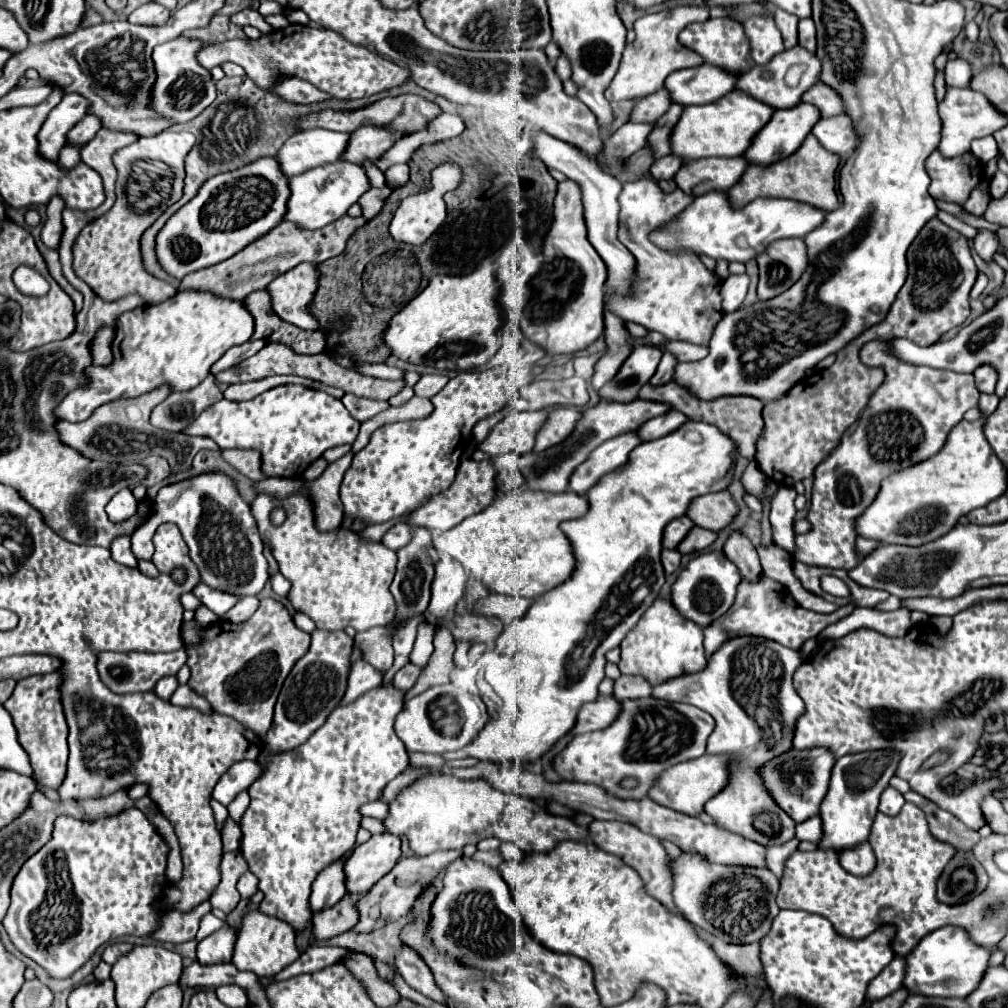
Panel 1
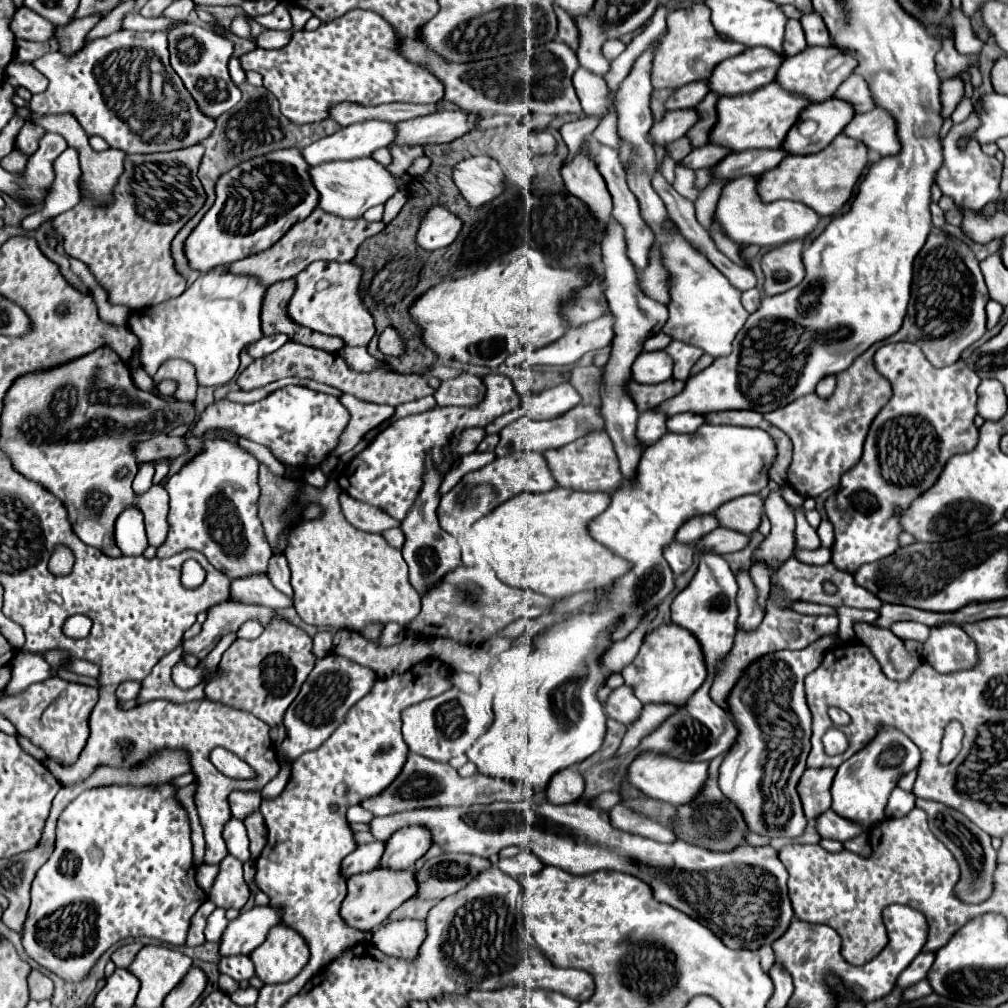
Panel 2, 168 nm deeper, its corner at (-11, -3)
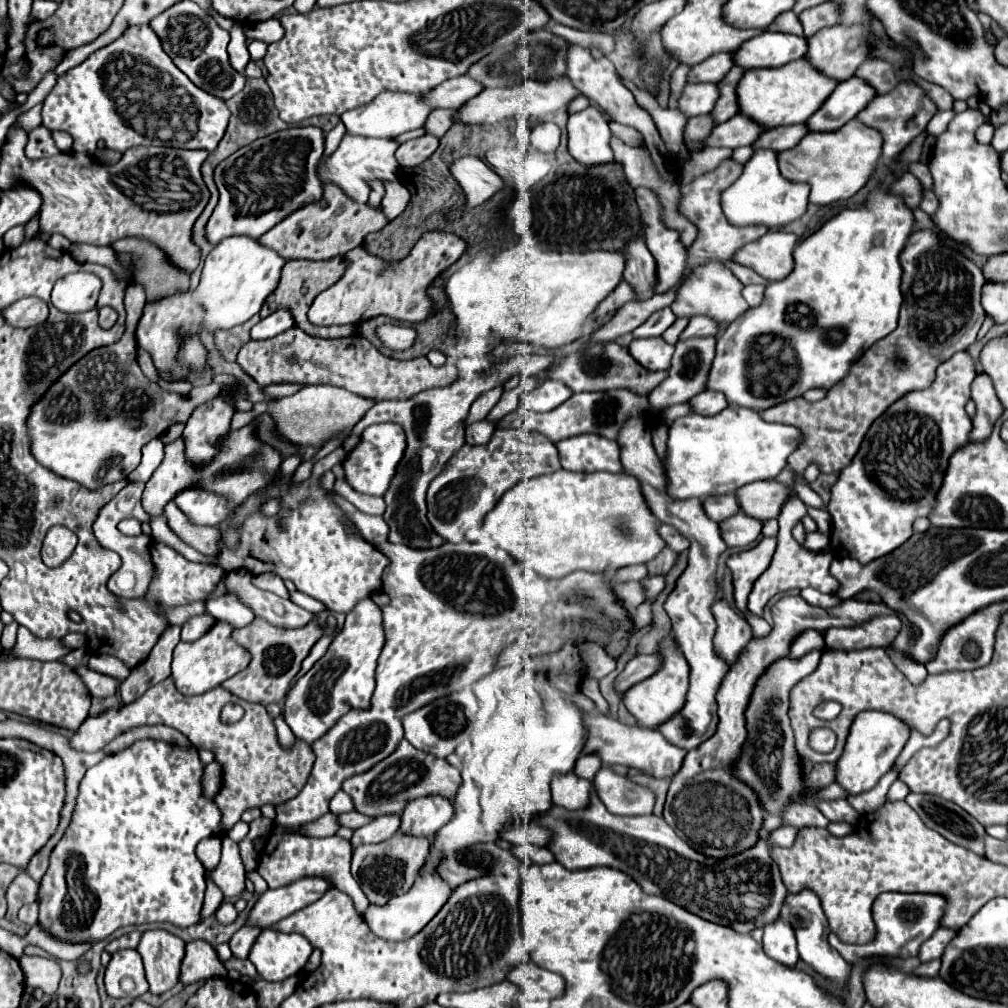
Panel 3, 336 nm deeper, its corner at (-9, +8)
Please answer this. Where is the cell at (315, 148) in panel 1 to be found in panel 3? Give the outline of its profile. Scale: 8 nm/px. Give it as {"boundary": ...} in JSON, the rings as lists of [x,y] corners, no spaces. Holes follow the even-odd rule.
{"boundary":[[[382,92],[374,98],[374,102],[348,110],[344,112],[340,118],[346,126],[348,134],[356,134],[356,136],[372,136],[372,138],[394,138],[398,134],[404,134],[408,130],[416,130],[422,128],[428,114],[432,112],[430,106],[426,106],[420,100],[422,94],[398,94],[398,92]]]}

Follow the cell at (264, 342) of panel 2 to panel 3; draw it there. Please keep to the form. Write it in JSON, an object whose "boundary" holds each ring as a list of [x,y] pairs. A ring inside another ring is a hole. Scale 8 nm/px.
{"boundary":[[[276,310],[274,314],[270,314],[268,318],[258,322],[252,328],[250,336],[252,336],[252,340],[268,340],[268,338],[278,336],[280,332],[286,332],[292,326],[294,326],[294,318],[290,316],[290,312],[288,310]]]}

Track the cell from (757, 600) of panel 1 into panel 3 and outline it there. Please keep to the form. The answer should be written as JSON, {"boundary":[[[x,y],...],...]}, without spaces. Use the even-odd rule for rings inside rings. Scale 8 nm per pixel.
{"boundary":[[[784,596],[774,604],[772,632],[764,638],[752,638],[744,648],[744,654],[736,658],[736,662],[730,666],[728,674],[720,684],[720,690],[716,694],[718,716],[720,716],[716,734],[704,744],[700,744],[696,750],[688,752],[680,772],[676,774],[676,778],[672,778],[666,806],[664,806],[664,820],[676,830],[678,836],[682,836],[684,840],[688,840],[690,846],[694,846],[696,850],[712,858],[726,858],[738,854],[740,850],[752,848],[756,844],[764,812],[756,800],[756,794],[728,772],[730,772],[730,764],[736,762],[736,758],[740,756],[740,748],[746,740],[744,710],[758,676],[774,660],[786,656],[790,652],[792,642],[804,630],[824,632],[832,626],[858,626],[858,622],[868,622],[872,616],[880,616],[880,614],[898,616],[900,612],[888,608],[884,602],[864,602],[856,598],[850,598],[840,606],[826,608],[826,610],[804,602],[802,596]],[[702,784],[722,784],[732,790],[698,790],[698,786]]]}

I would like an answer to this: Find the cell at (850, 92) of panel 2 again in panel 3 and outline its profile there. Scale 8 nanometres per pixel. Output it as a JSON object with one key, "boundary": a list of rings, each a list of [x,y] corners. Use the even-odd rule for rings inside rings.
{"boundary":[[[878,58],[862,62],[854,76],[866,80],[874,88],[876,94],[886,94],[898,86],[898,78],[894,74],[894,68],[888,62],[878,60]]]}

